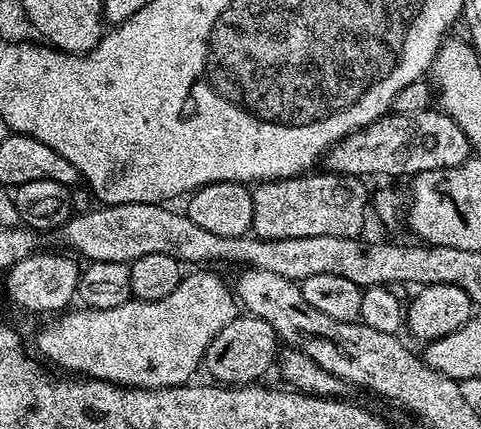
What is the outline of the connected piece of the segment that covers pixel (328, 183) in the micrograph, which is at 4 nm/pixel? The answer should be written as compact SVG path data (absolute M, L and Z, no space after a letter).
M303 174L301 176L290 176L288 177L286 180L264 180L261 181L261 183L259 183L257 185L257 187L255 187L253 189L253 194L254 194L254 209L252 210L252 222L254 223L252 232L253 235L257 236L260 239L290 239L290 238L313 238L316 235L338 235L338 236L349 236L349 237L361 237L363 235L362 232L362 227L365 226L366 224L366 208L367 208L367 212L368 212L368 205L371 203L372 200L372 196L371 193L366 193L366 184L367 181L365 179L356 177L356 176L340 176L337 174L321 174L322 176L314 176L315 174Z

